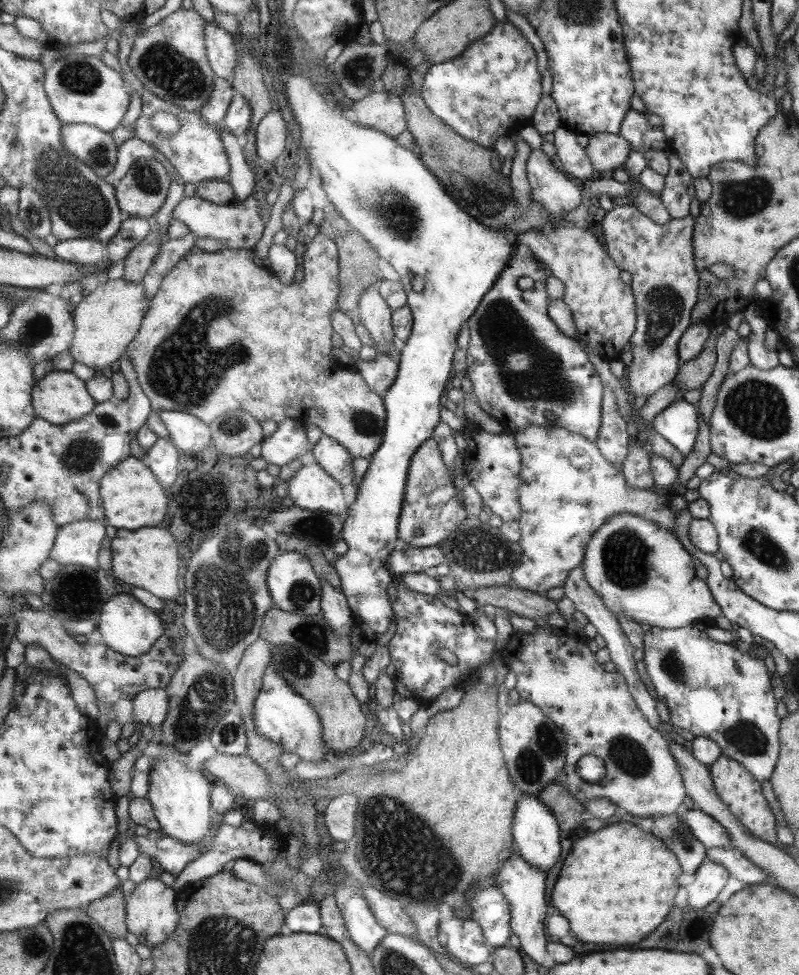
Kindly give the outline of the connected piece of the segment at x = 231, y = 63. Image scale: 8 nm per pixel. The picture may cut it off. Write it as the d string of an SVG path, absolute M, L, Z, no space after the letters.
M208 21L204 25L204 38L207 39L207 57L215 77L222 77L232 83L234 67L238 63L237 46L233 37L215 21Z

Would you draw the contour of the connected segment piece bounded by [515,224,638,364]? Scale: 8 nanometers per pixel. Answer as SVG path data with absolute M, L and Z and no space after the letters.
M574 224L560 226L556 229L547 229L544 232L529 231L528 233L518 235L515 238L515 244L518 246L528 246L533 255L535 255L546 268L552 270L552 274L564 282L566 293L561 299L568 305L572 312L572 318L576 325L576 340L584 346L596 352L600 358L612 361L620 360L620 352L624 346L629 346L632 334L635 334L638 314L636 314L635 293L628 285L618 278L612 276L612 268L618 268L616 262L611 256L606 254L607 250L602 248L602 244L596 240L594 234L586 232L586 229L579 228Z

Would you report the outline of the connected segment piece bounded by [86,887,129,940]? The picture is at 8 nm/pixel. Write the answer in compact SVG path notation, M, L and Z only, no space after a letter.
M118 887L116 891L104 899L94 901L86 907L86 910L97 923L100 923L112 935L112 939L126 938L129 930L127 926L127 901L123 887Z

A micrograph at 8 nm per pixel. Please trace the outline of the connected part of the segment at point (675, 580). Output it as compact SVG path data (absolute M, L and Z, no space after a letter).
M618 512L592 534L587 544L587 552L583 555L582 568L589 586L616 618L623 615L638 621L640 625L678 629L694 626L700 621L713 624L722 615L707 583L696 576L695 558L684 549L676 534L632 512Z

